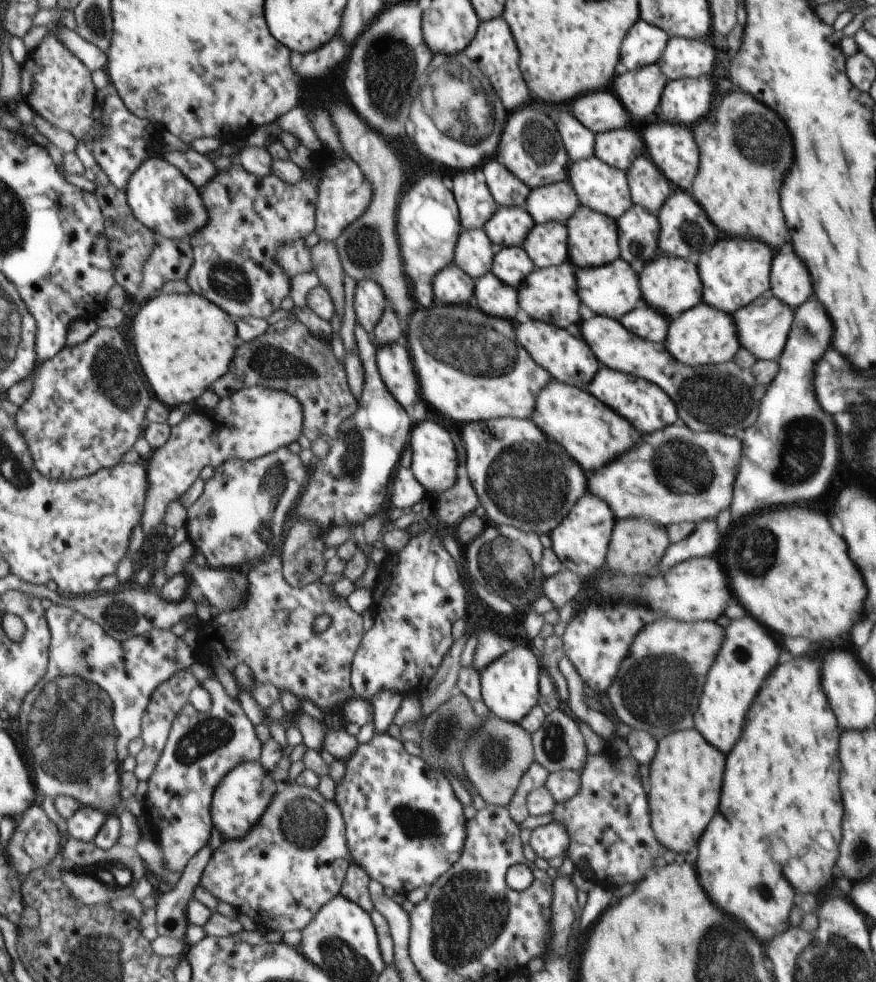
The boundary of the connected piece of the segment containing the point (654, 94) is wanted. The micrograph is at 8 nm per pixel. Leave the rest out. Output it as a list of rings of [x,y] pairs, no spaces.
[[[657,63],[643,66],[638,70],[628,70],[613,78],[614,94],[629,116],[634,118],[657,117],[662,92],[667,83]]]

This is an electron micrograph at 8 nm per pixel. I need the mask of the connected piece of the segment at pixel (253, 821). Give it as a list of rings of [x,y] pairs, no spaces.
[[[244,761],[238,764],[214,790],[212,804],[213,824],[224,840],[238,840],[244,838],[250,830],[262,820],[262,814],[272,802],[272,796],[277,793],[271,774],[262,766],[260,761]]]

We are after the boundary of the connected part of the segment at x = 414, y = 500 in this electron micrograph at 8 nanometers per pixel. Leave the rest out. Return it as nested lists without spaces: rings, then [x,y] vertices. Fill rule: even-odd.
[[[400,467],[392,480],[392,492],[390,502],[396,508],[412,507],[429,496],[426,488],[418,482],[412,468]]]

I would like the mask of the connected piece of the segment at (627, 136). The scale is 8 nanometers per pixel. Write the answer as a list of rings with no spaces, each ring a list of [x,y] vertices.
[[[630,128],[595,133],[594,155],[614,168],[626,170],[631,161],[646,154],[643,136]]]

